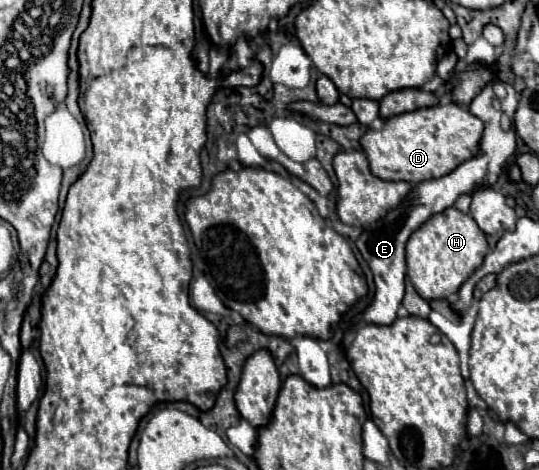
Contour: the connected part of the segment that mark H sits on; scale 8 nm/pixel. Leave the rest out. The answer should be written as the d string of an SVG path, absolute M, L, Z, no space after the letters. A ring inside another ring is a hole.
M451 206L433 214L411 234L407 242L407 276L417 294L425 300L447 298L457 292L457 286L461 286L461 282L465 282L477 266L481 266L487 250L485 232L477 226L477 222L469 214Z

